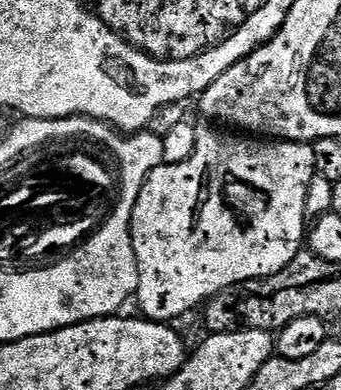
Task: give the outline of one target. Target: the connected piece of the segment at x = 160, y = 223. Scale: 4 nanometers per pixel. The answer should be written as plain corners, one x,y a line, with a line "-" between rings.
267,141
267,149
269,149
269,153
263,151
261,157
253,157
253,163
203,163
197,157
190,156
183,163
169,164
164,162
159,167
152,169
137,197
131,217
133,249
139,266
137,300
139,299
140,309
144,311
140,312
148,320
170,324
173,321
171,319
181,318
186,311
191,311
194,307
202,308
215,295
220,295
221,292
228,289
238,288
240,286
238,283
247,283
250,279
267,279
270,275
278,276
304,246
303,219
305,220
307,212
307,187
317,175
316,148
306,143

